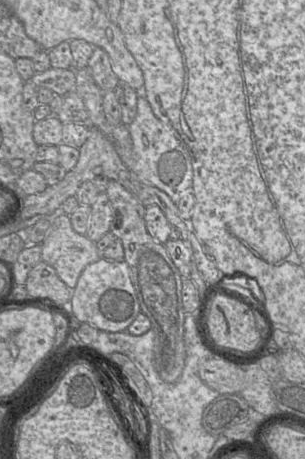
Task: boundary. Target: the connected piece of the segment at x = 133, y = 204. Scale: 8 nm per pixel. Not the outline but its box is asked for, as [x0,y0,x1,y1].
[105,180,186,384]

